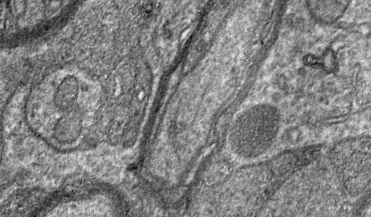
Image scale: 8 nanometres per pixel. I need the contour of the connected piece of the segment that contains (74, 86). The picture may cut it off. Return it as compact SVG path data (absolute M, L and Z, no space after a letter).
M66 63L64 65L61 65L59 67L55 67L49 70L39 83L33 85L26 102L26 121L30 126L30 128L32 129L32 131L36 135L44 139L52 147L54 147L59 151L69 151L69 150L78 148L81 145L81 143L83 142L85 137L88 135L88 133L90 132L90 130L92 129L95 123L97 112L105 102L106 101L105 101L105 90L103 85L103 78L93 75L87 70L79 67L76 63Z

